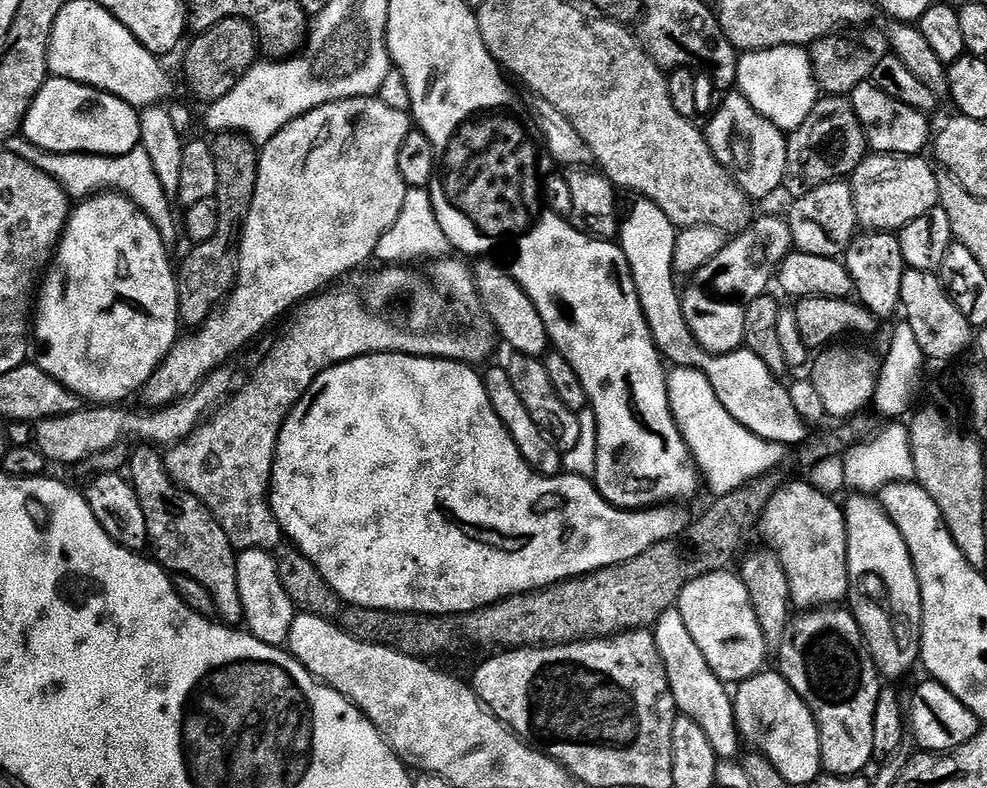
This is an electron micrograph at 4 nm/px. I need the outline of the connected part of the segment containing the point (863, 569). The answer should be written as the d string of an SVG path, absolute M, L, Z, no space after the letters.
M852 494L849 495L848 501L843 501L844 521L846 522L846 558L848 559L848 594L846 597L847 607L852 613L852 617L858 622L860 633L864 636L864 647L868 649L868 654L872 658L873 664L876 665L876 671L881 677L896 680L899 676L904 676L912 667L917 667L920 659L920 623L922 622L922 598L920 597L920 583L916 577L916 571L912 565L912 559L908 553L906 542L902 538L902 534L894 526L894 522L890 519L883 508L871 495L868 494Z

